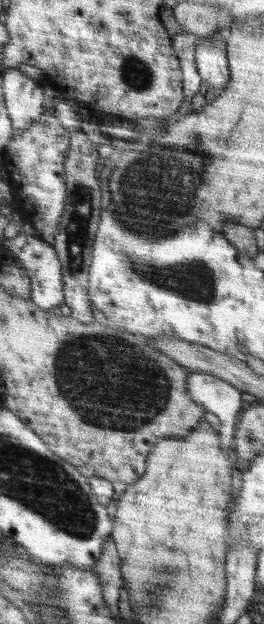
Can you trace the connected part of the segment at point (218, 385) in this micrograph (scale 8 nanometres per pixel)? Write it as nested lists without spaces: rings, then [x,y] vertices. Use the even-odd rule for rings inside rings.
[[[190,372],[186,392],[207,412],[217,415],[221,421],[219,433],[223,433],[221,447],[232,447],[234,430],[239,420],[237,413],[241,411],[241,405],[244,405],[239,388],[209,373]]]

